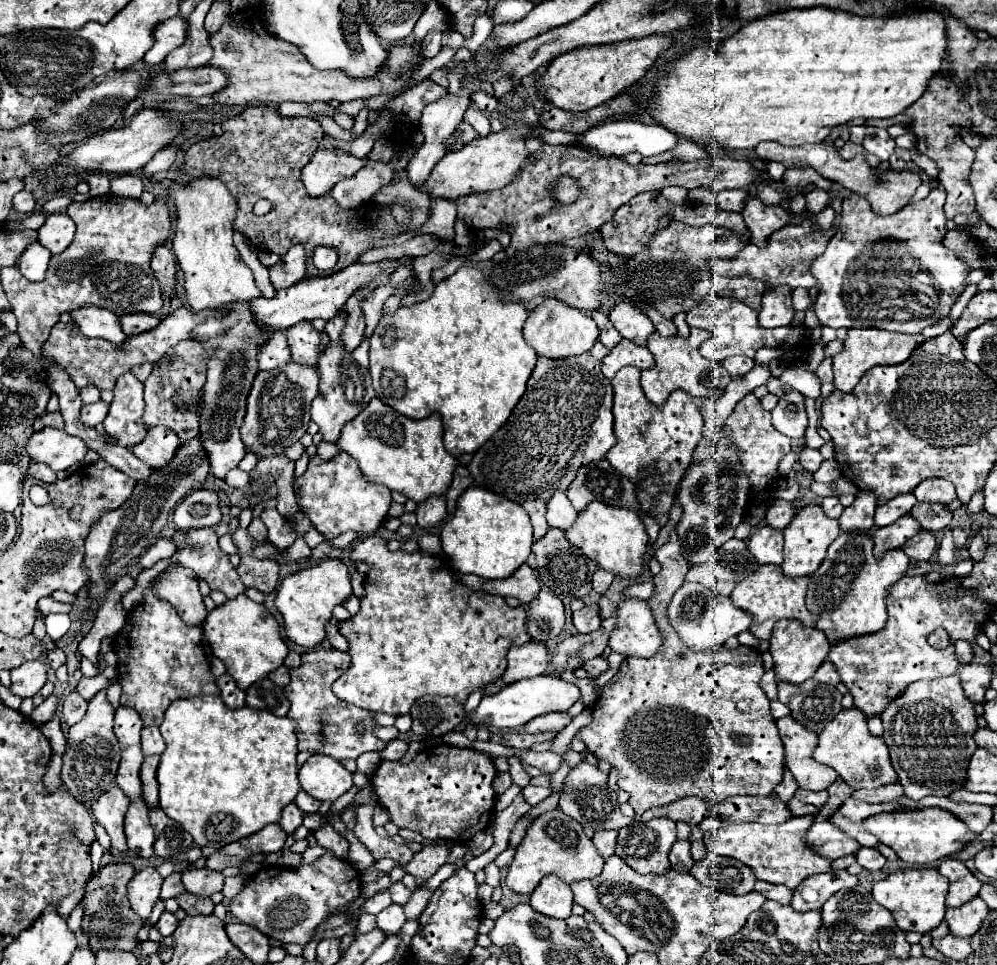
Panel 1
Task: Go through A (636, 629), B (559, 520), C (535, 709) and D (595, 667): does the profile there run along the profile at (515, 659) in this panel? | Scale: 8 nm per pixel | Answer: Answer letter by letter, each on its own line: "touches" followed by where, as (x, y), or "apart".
A: apart
B: apart
C: touches (526, 678)
D: apart

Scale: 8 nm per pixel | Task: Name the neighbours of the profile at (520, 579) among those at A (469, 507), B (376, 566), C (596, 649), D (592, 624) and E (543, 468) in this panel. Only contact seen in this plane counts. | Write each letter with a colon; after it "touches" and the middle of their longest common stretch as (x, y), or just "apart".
A: touches (491, 578)
B: touches (476, 589)
C: apart
D: apart
E: apart

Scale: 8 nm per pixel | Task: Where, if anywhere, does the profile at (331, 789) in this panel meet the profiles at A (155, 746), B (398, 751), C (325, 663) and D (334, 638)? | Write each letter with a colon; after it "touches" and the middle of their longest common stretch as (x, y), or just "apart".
A: apart
B: apart
C: touches (328, 756)
D: apart

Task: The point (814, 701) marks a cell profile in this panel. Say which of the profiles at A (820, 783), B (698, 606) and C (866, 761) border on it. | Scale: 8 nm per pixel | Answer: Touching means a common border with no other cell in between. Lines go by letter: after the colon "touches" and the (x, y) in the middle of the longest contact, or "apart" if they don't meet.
A: touches (803, 725)
B: apart
C: touches (830, 721)

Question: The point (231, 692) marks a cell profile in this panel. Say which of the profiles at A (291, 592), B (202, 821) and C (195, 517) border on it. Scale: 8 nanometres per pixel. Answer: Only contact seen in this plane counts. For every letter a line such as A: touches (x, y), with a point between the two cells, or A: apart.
A: apart
B: touches (229, 707)
C: apart

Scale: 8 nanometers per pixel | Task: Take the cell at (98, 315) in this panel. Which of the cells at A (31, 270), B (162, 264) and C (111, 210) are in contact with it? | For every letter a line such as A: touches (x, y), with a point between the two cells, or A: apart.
A: apart
B: apart
C: touches (96, 306)

